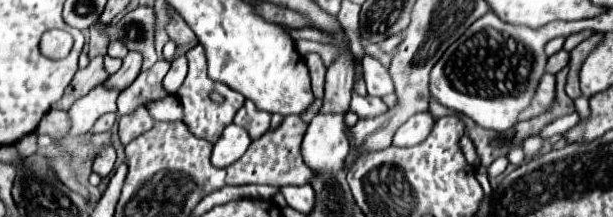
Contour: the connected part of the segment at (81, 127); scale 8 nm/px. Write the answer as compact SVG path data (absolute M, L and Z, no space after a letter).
M96 86L94 90L90 90L86 96L82 96L80 100L74 102L74 106L70 108L70 118L72 118L72 130L70 136L80 136L92 130L94 122L106 114L106 112L116 112L116 98L118 98L120 90L114 88L104 88L104 86Z

